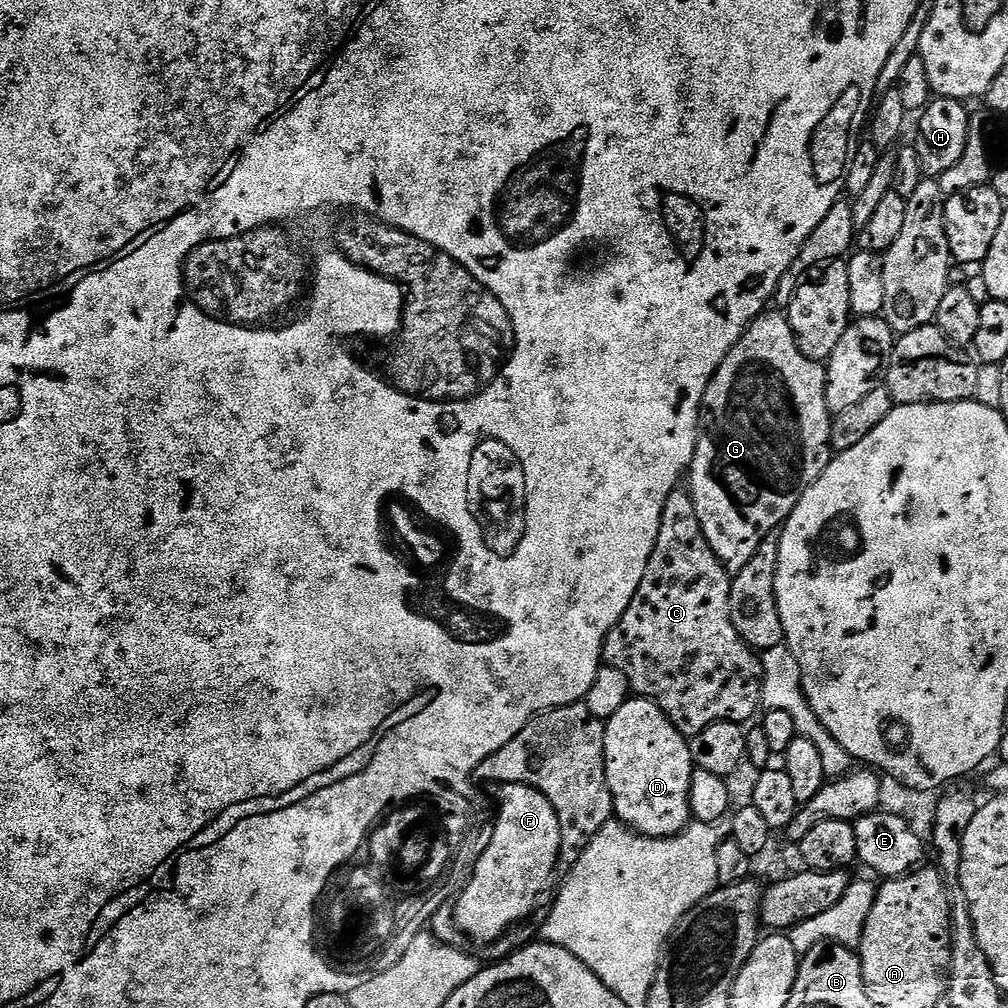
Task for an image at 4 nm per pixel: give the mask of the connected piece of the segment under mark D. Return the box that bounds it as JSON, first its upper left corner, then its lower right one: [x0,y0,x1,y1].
[604,698,692,838]

